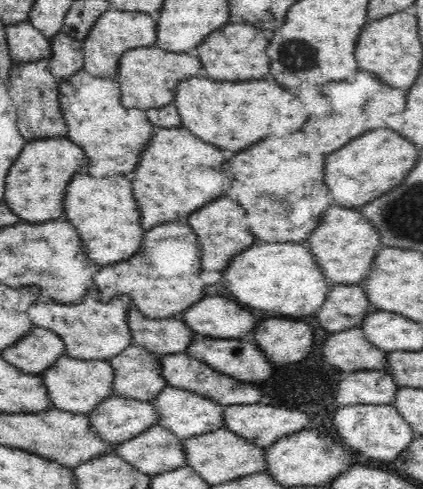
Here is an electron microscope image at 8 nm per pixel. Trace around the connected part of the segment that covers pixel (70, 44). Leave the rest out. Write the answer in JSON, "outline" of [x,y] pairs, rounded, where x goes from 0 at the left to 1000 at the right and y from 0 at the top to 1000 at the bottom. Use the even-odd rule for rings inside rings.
{"outline":[[[147,61],[118,80],[123,117],[116,119],[121,147],[142,164],[161,162],[199,133],[194,86],[156,72]]]}

